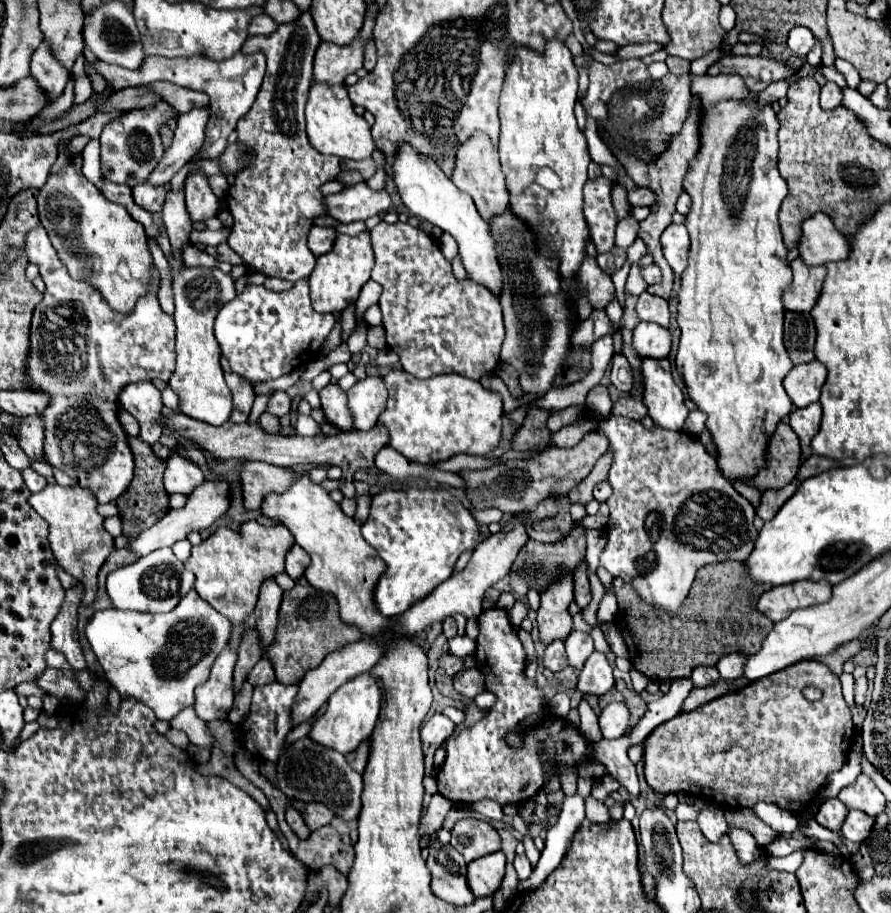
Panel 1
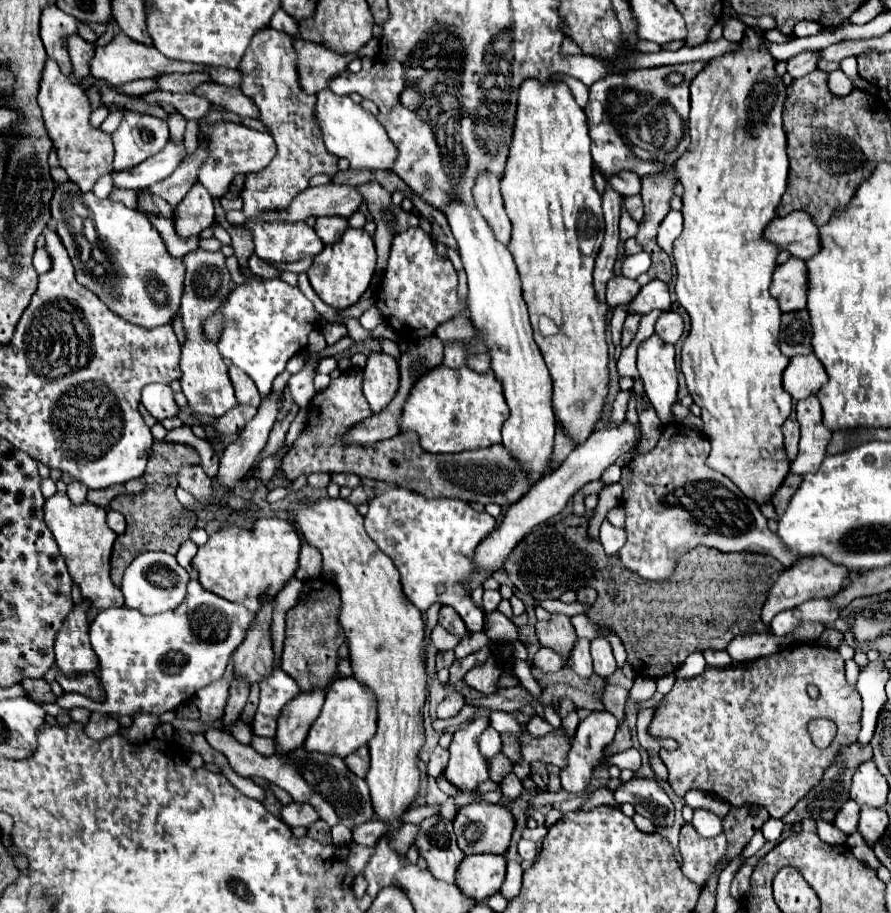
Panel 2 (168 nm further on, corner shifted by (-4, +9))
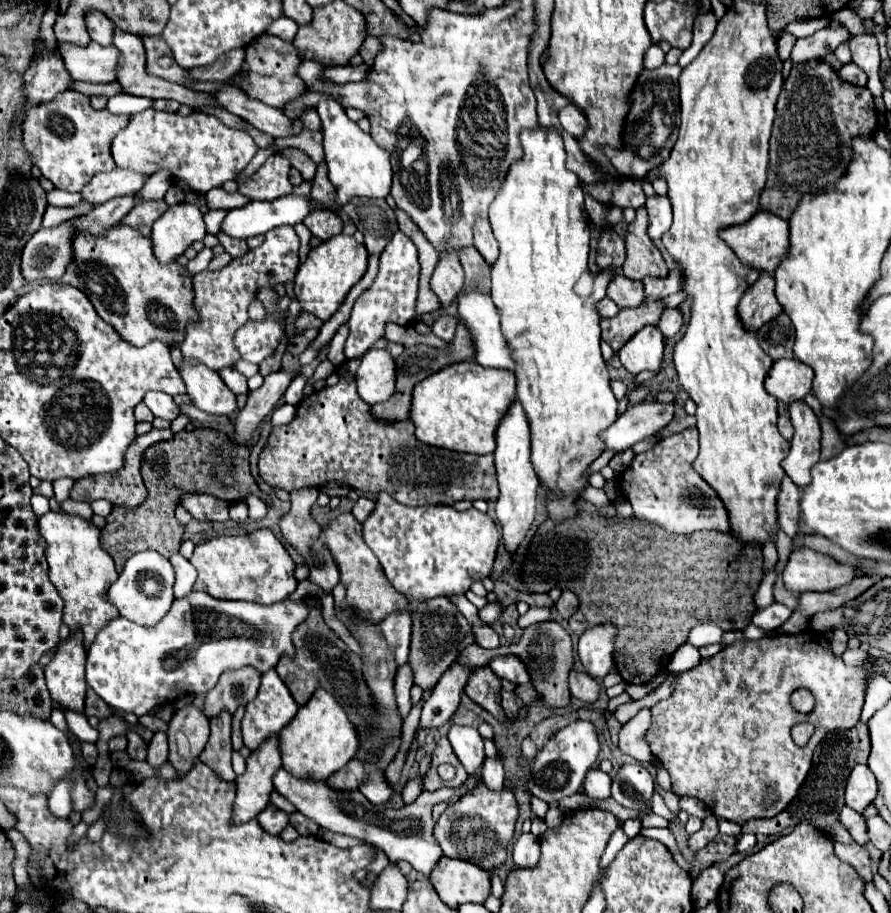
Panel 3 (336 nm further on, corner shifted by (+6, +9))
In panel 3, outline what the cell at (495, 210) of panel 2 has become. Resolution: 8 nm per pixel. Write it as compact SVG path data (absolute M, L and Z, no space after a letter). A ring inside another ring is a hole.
M478 218L474 226L474 246L484 256L484 260L492 266L498 258L498 242L494 238L492 226L488 218Z

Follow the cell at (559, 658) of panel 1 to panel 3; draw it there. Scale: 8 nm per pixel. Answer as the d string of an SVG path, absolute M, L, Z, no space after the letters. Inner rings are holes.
M512 654L510 656L496 656L488 666L492 668L492 672L498 678L506 678L514 684L528 684L530 682L528 668L524 668L524 662L520 662L520 658L514 658Z

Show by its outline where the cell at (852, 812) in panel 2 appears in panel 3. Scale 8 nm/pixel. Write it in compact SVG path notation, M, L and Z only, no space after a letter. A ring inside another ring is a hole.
M844 806L840 812L840 822L842 826L852 834L852 838L858 844L866 844L868 842L868 834L866 834L866 822L862 818L862 814L858 814L856 810Z

